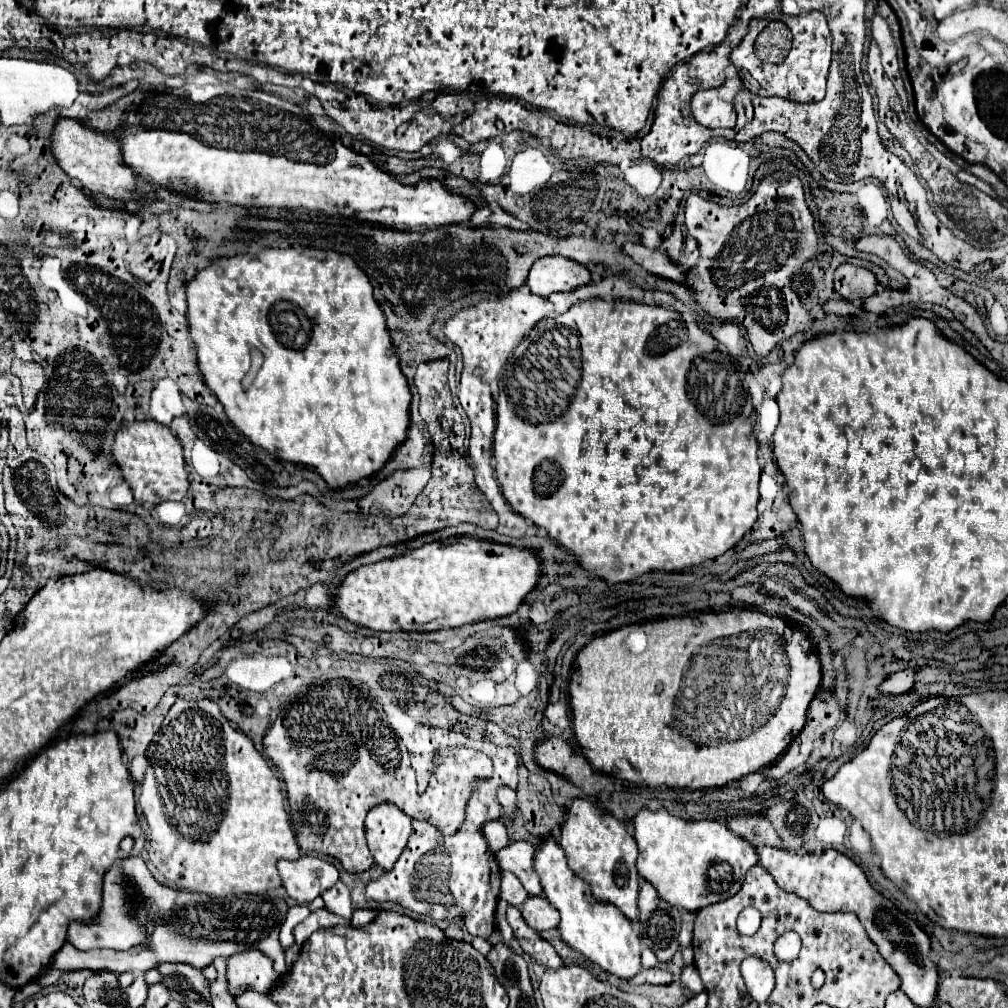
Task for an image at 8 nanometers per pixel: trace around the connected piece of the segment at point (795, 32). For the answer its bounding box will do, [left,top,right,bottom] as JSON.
[732,12,832,102]

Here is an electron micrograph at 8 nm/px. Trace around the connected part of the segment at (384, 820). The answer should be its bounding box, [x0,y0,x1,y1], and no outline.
[364,804,412,870]

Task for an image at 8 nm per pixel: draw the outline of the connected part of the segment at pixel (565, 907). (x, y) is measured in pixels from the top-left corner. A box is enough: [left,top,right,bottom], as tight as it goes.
[536,838,642,980]

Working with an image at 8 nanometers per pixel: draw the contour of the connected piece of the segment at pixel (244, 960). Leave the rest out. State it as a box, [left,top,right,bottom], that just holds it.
[228,950,280,996]

